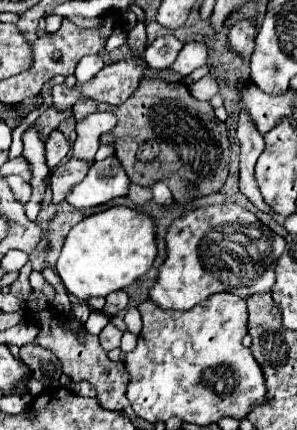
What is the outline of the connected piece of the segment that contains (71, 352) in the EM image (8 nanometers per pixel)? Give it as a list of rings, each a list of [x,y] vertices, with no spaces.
[[[46,309],[44,313],[40,313],[36,317],[36,323],[40,327],[40,337],[36,339],[36,343],[42,345],[44,349],[52,351],[62,361],[62,371],[64,371],[64,375],[70,377],[72,383],[78,383],[78,381],[92,383],[98,391],[98,397],[96,397],[98,403],[108,411],[120,411],[120,409],[126,409],[130,405],[126,399],[126,383],[128,383],[130,375],[128,375],[122,361],[110,361],[108,359],[106,351],[102,351],[102,347],[98,343],[98,337],[86,335],[86,343],[80,343],[76,335],[66,333],[62,329],[60,315],[54,309]]]

